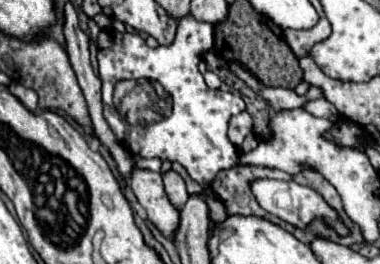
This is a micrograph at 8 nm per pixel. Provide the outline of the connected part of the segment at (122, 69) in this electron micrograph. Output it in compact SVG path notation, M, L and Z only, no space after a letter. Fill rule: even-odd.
M192 16L178 20L178 32L170 46L148 48L140 34L120 34L116 30L100 30L98 34L98 76L102 80L102 104L104 118L112 128L116 140L130 148L132 154L142 158L160 158L170 162L180 162L192 180L196 180L202 188L210 186L214 176L220 170L228 170L238 166L240 152L228 140L228 120L234 114L240 114L246 106L240 94L210 90L198 72L198 62L204 52L208 52L214 44L214 26L206 22L198 22ZM118 78L150 78L166 86L166 92L172 96L172 114L162 122L154 122L154 126L126 126L122 118L118 118L118 110L110 106L110 90L114 90L114 82Z

